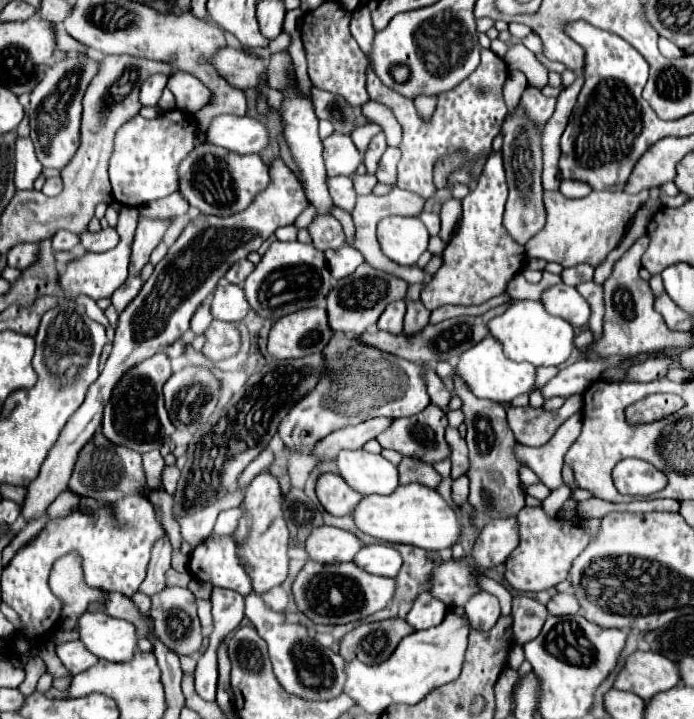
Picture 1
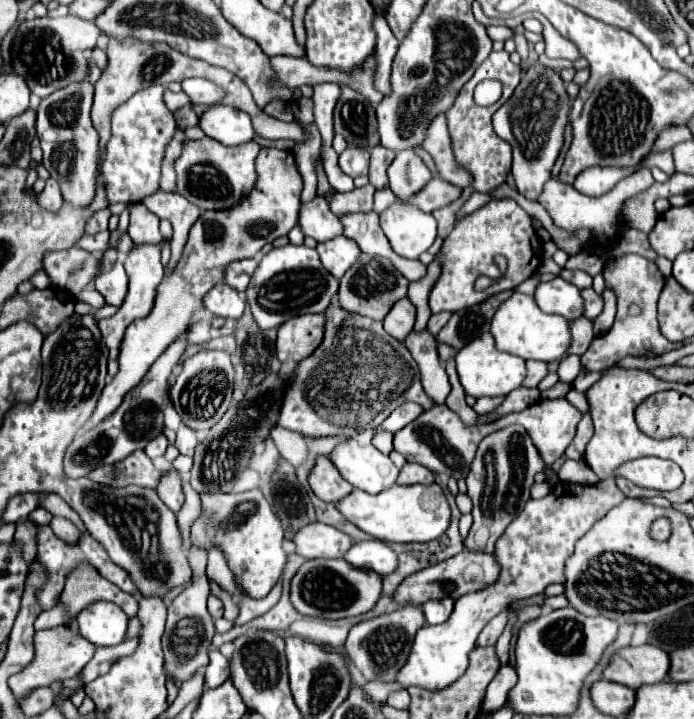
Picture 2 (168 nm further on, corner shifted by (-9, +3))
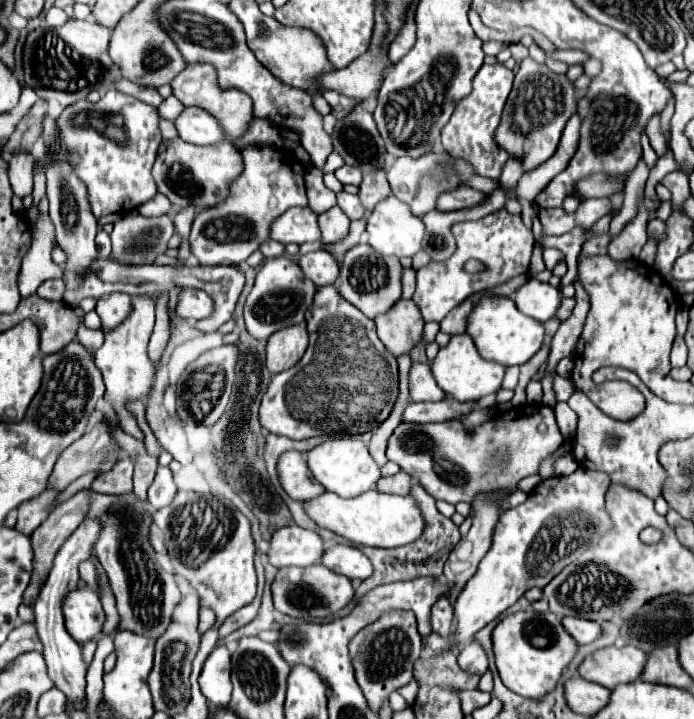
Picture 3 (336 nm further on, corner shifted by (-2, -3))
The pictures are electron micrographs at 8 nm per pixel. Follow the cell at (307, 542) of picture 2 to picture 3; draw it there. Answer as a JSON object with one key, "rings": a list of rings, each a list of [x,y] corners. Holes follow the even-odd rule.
{"rings":[[[289,525],[277,529],[269,543],[269,563],[275,567],[307,567],[321,563],[325,553],[323,539],[309,529],[299,525]]]}

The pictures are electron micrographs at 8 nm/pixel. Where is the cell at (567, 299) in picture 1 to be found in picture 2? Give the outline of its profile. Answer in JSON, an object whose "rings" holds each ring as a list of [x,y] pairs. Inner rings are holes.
{"rings":[[[556,277],[546,283],[538,283],[534,301],[544,313],[562,315],[568,321],[578,319],[582,315],[580,291],[572,283],[564,281],[562,277]]]}

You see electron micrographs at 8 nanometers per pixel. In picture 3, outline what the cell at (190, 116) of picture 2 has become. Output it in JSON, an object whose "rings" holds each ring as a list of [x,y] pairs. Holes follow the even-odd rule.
{"rings":[[[171,95],[171,97],[167,97],[167,99],[159,105],[159,115],[161,115],[163,119],[167,119],[167,121],[175,121],[175,119],[181,115],[183,109],[185,109],[185,107]]]}

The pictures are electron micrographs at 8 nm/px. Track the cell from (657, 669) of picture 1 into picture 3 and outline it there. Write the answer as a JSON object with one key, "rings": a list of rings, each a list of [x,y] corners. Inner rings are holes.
{"rings":[[[603,647],[585,657],[579,667],[579,675],[607,689],[615,689],[621,683],[637,681],[645,669],[645,663],[647,653],[639,647]]]}

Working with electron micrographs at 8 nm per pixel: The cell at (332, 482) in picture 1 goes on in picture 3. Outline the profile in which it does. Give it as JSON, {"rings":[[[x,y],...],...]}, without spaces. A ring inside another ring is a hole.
{"rings":[[[287,451],[279,459],[279,475],[281,475],[281,485],[289,493],[289,497],[297,501],[311,501],[325,493],[325,487],[319,485],[307,465],[305,453],[301,451]]]}

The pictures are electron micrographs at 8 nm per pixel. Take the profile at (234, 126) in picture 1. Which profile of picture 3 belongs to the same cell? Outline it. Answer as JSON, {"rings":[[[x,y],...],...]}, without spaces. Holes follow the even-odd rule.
{"rings":[[[187,107],[175,121],[179,137],[195,145],[215,145],[227,139],[219,121],[201,107]]]}

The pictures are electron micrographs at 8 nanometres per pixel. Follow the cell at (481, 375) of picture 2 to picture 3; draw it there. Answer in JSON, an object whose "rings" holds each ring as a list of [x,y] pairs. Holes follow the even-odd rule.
{"rings":[[[455,335],[451,337],[445,349],[439,349],[437,357],[431,361],[431,371],[439,387],[453,395],[457,401],[477,401],[485,395],[491,395],[501,389],[501,381],[505,375],[505,367],[495,361],[487,361],[477,353],[477,347],[469,335]]]}

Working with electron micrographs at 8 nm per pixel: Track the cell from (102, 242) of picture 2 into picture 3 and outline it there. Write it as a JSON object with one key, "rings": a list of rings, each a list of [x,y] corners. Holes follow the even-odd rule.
{"rings":[[[99,229],[99,233],[97,233],[97,251],[103,259],[107,259],[111,255],[111,239],[103,229]]]}

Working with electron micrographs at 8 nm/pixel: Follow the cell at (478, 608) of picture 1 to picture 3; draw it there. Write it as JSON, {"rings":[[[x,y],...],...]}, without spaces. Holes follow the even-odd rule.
{"rings":[[[471,641],[467,643],[461,653],[459,653],[459,665],[471,673],[477,673],[477,675],[483,675],[489,667],[489,661],[487,661],[487,653],[483,649],[481,643],[477,641]]]}

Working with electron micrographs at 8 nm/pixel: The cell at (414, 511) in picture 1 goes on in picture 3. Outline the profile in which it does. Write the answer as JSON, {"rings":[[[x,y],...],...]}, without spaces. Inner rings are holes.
{"rings":[[[325,491],[323,495],[305,503],[307,515],[319,523],[319,527],[327,527],[337,535],[343,535],[355,545],[371,545],[371,547],[401,547],[419,539],[425,531],[425,519],[411,495],[387,495],[381,491],[365,491],[359,497],[343,499],[335,493]]]}

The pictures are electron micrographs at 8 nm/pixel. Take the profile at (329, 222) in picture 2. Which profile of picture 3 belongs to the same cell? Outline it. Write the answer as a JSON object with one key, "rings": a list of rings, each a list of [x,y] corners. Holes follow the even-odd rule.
{"rings":[[[291,207],[291,211],[285,211],[279,219],[275,219],[275,227],[271,227],[271,239],[297,245],[321,239],[317,213],[311,207]]]}

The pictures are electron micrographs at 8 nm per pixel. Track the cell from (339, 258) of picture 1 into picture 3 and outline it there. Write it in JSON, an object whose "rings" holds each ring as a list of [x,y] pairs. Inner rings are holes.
{"rings":[[[325,249],[307,253],[299,259],[299,267],[303,267],[303,273],[317,285],[333,285],[339,277],[339,263],[335,255],[331,255]]]}

